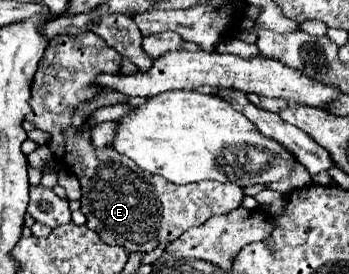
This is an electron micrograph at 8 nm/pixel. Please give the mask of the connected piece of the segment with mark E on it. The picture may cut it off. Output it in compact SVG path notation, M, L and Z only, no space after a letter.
M91 31L79 35L61 35L49 41L45 55L31 87L29 121L51 133L49 147L63 169L77 175L81 181L81 213L87 217L87 227L97 231L109 245L119 245L127 253L153 251L159 241L173 241L187 229L205 223L213 215L229 213L243 201L243 189L234 183L201 181L175 185L159 175L145 173L129 157L119 155L113 147L95 149L89 139L89 123L81 131L71 127L71 117L77 105L91 101L97 95L93 79L101 73L119 73L121 55L111 49L101 37Z

